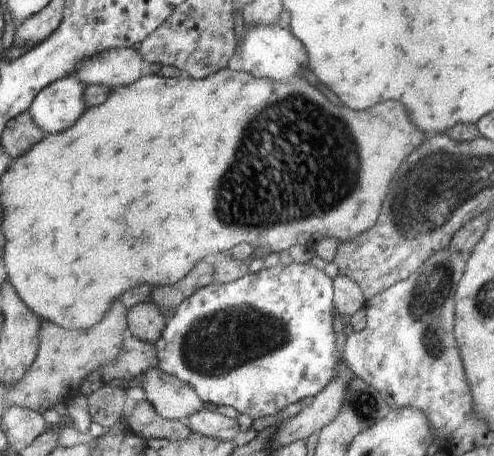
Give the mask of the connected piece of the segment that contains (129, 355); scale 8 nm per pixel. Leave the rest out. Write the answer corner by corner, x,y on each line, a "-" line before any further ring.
126,334
117,359
111,365
99,368
101,375
103,375
101,383
119,378
134,385
141,380
141,375
144,375
147,369
156,367
157,351
155,345

